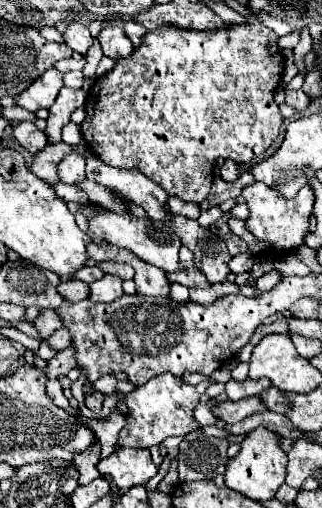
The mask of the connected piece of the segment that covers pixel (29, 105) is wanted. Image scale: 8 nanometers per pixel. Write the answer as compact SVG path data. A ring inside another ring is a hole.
M52 67L46 73L42 73L42 77L38 77L34 81L34 85L30 85L30 89L26 89L26 93L22 93L22 97L16 97L16 105L18 107L26 107L28 111L38 111L40 107L50 107L58 95L58 91L64 87L62 81L62 73Z

